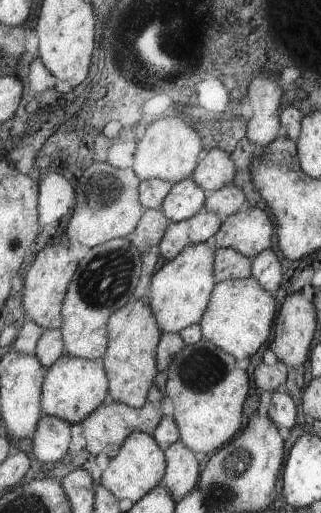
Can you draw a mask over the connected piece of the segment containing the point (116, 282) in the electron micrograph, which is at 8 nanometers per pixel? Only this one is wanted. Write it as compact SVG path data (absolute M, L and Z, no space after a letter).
M126 238L104 242L90 248L78 264L66 298L62 302L62 326L60 330L46 330L38 342L36 356L50 370L60 356L72 356L82 360L100 360L108 348L108 318L132 302L138 278L142 270L142 254Z

